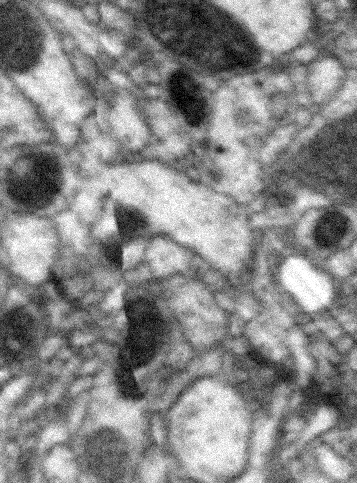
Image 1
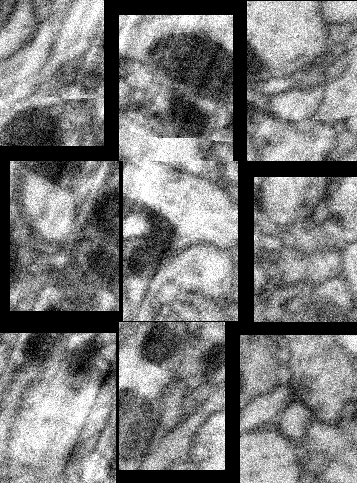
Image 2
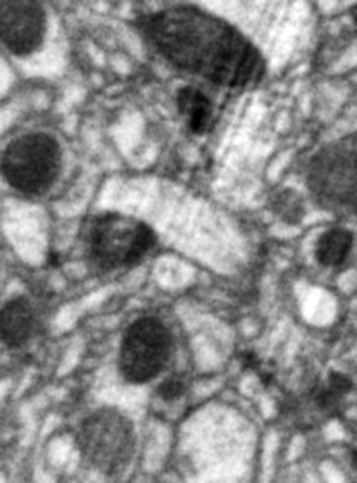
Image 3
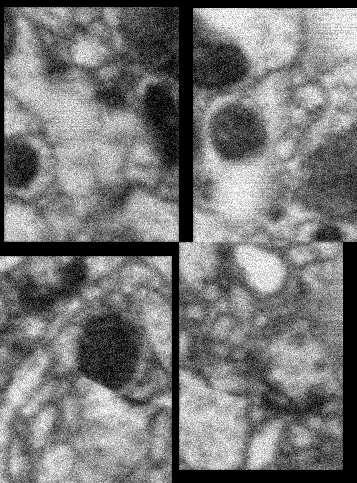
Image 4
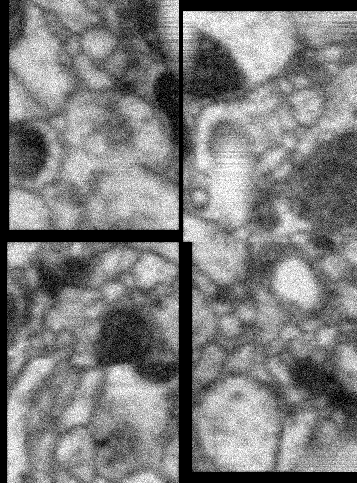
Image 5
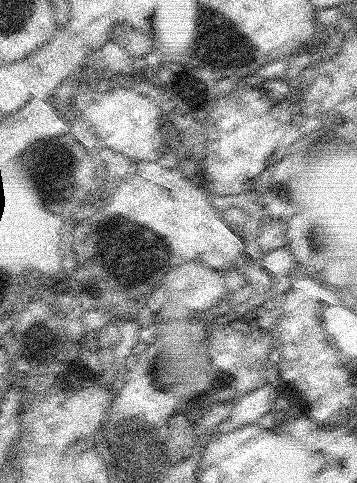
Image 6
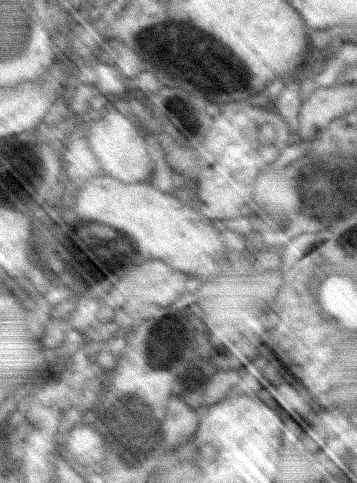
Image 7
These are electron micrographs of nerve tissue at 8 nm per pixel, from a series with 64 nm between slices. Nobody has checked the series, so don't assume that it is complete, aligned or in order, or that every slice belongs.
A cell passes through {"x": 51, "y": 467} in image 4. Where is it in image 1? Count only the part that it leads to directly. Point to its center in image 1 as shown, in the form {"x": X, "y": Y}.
{"x": 61, "y": 468}

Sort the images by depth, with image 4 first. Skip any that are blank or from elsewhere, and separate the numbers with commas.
4, 5, 1, 3, 7, 6, 2

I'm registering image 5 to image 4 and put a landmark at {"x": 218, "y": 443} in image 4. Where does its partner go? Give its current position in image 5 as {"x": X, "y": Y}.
{"x": 246, "y": 439}

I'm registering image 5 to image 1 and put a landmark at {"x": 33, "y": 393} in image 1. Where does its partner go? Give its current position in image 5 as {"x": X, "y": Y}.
{"x": 56, "y": 377}

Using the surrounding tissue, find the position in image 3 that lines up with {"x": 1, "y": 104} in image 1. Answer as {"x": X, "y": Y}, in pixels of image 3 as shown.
{"x": 0, "y": 89}

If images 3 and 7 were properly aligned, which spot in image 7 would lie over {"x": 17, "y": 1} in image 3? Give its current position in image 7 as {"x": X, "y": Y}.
{"x": 0, "y": 11}

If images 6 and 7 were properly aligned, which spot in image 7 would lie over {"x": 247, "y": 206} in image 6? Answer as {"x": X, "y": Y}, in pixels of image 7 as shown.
{"x": 245, "y": 229}

